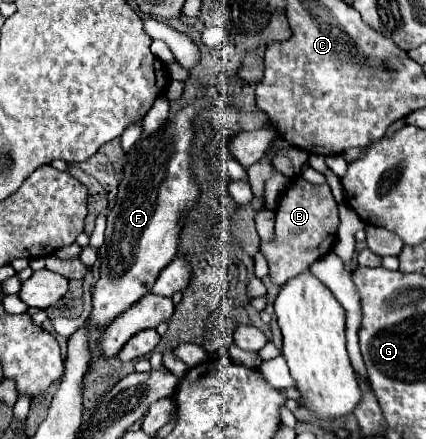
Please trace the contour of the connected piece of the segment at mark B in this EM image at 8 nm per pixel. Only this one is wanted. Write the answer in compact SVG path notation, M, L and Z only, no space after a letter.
M297 177L289 183L287 191L279 199L275 215L275 239L261 241L259 251L269 263L269 279L275 285L283 285L289 277L309 269L313 261L317 261L319 257L329 253L329 249L333 249L339 227L339 215L337 201L333 199L329 185L311 185L303 177Z

